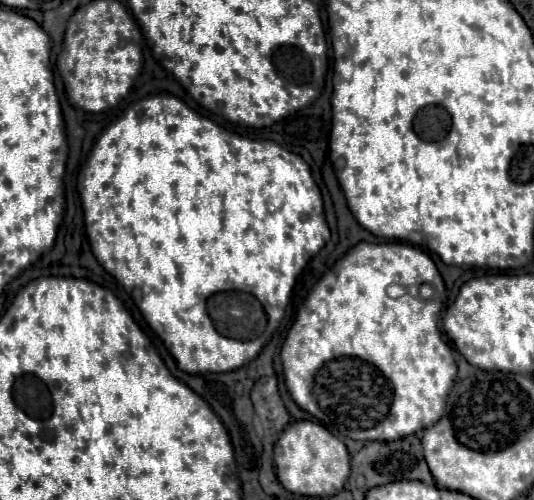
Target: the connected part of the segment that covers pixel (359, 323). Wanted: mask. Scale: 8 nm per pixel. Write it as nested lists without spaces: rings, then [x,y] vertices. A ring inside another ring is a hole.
[[[358,243],[338,261],[348,263],[336,263],[314,285],[284,341],[282,363],[292,399],[330,433],[354,441],[396,441],[432,427],[444,415],[446,399],[456,377],[452,349],[438,327],[444,301],[440,297],[416,299],[417,286],[401,285],[434,283],[434,291],[442,289],[444,283],[434,261],[418,247],[406,243]]]

